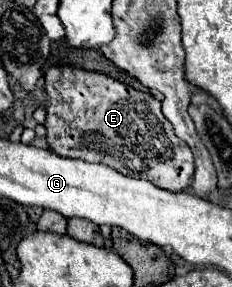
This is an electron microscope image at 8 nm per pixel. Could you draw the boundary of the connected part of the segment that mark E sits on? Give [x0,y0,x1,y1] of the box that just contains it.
[45,66,193,192]

